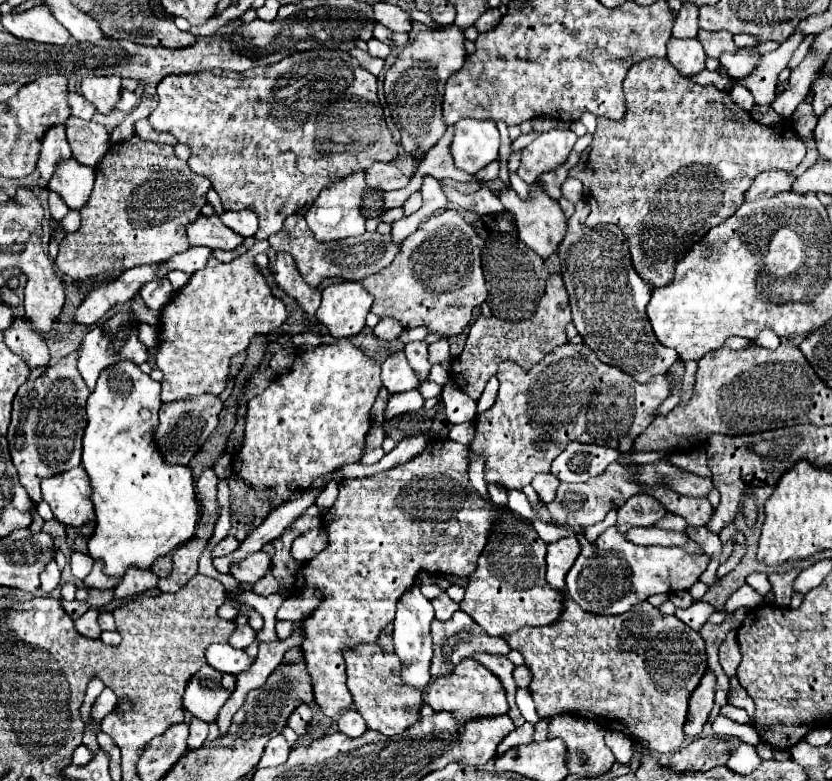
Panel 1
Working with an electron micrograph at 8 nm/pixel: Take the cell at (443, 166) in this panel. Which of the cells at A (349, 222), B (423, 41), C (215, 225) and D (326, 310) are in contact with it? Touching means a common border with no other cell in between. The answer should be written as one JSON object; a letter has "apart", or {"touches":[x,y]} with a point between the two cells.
{"A":"apart","B":{"touches":[437,142]},"C":"apart","D":"apart"}

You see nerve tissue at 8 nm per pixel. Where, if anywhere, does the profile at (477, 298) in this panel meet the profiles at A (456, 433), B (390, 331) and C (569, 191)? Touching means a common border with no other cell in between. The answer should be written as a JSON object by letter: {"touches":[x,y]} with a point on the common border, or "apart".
{"A":"apart","B":{"touches":[394,320]},"C":"apart"}

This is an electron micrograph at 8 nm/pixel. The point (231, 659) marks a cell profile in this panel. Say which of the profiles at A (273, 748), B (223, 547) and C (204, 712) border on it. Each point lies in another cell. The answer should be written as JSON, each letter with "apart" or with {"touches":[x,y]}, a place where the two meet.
{"A":"apart","B":"apart","C":{"touches":[219,669]}}

